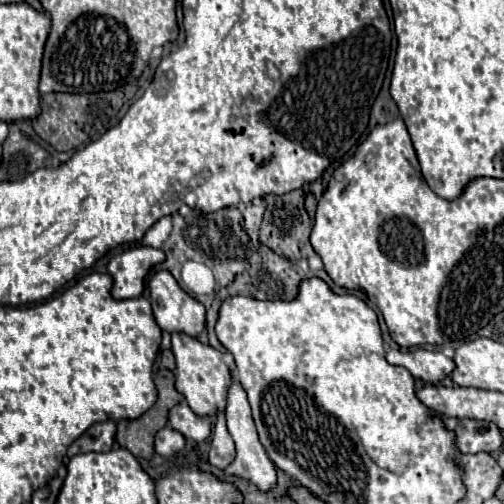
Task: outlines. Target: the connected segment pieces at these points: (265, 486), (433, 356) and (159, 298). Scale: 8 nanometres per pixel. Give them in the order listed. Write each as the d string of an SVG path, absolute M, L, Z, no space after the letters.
M233 378L233 384L231 384L231 388L229 388L227 400L229 400L229 402L227 402L227 410L225 410L227 430L229 430L229 434L233 436L235 448L237 448L235 462L227 468L227 472L233 474L233 476L241 476L241 478L251 480L261 492L271 492L271 490L275 488L275 484L277 484L277 470L275 470L275 464L269 460L269 456L265 454L265 448L261 446L261 442L259 442L259 438L257 438L257 430L255 430L253 418L251 418L251 408L249 408L245 390L239 386L237 378Z
M423 348L411 352L391 350L387 354L387 362L407 368L415 380L421 380L425 384L437 384L447 376L451 376L451 372L455 370L455 362L451 358L447 358L437 350L423 350Z
M169 272L153 274L149 282L155 322L165 332L183 332L197 338L205 328L205 306L181 290Z

